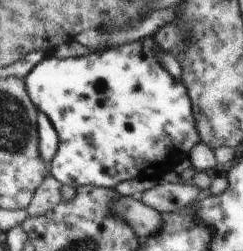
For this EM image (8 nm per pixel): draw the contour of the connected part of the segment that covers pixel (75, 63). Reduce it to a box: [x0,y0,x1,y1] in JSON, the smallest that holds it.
[23,21,202,190]

